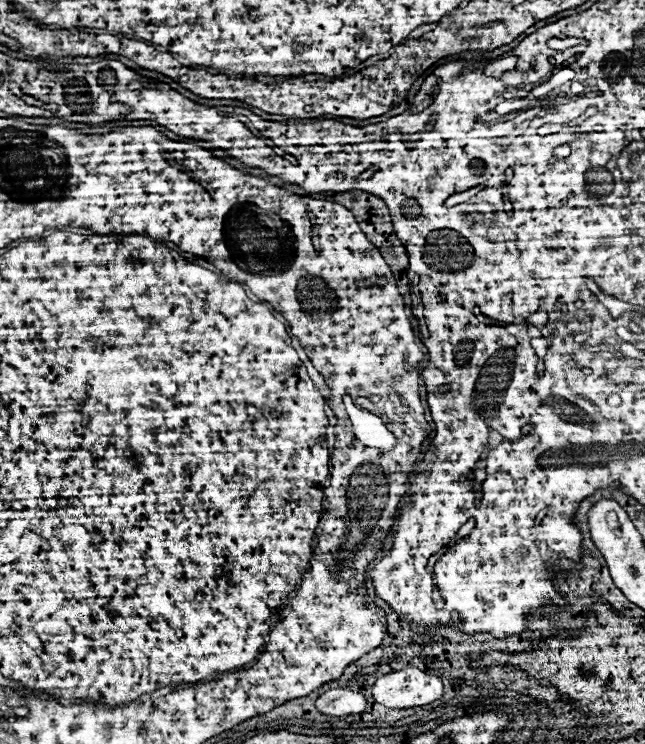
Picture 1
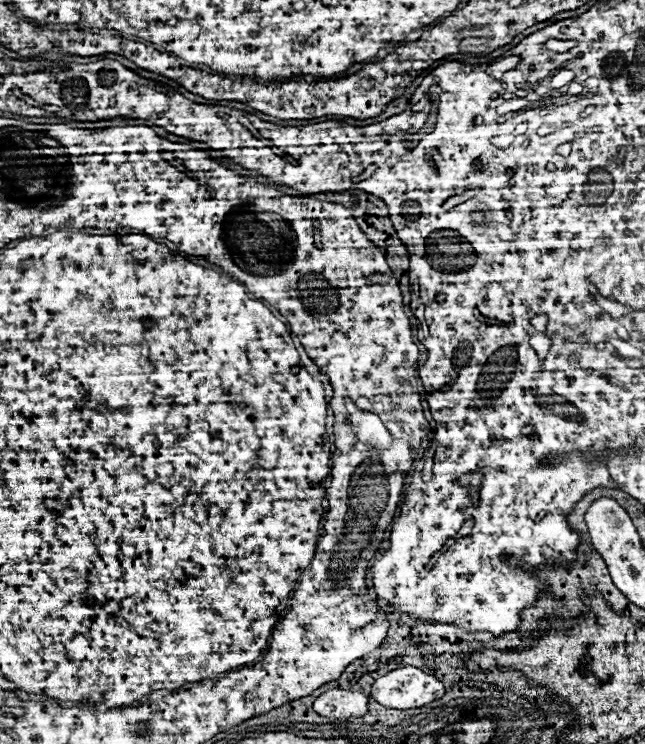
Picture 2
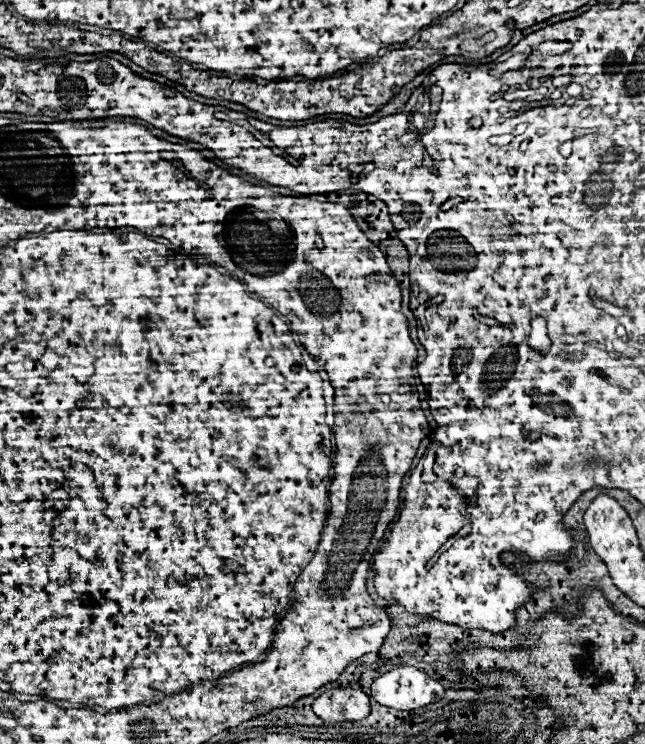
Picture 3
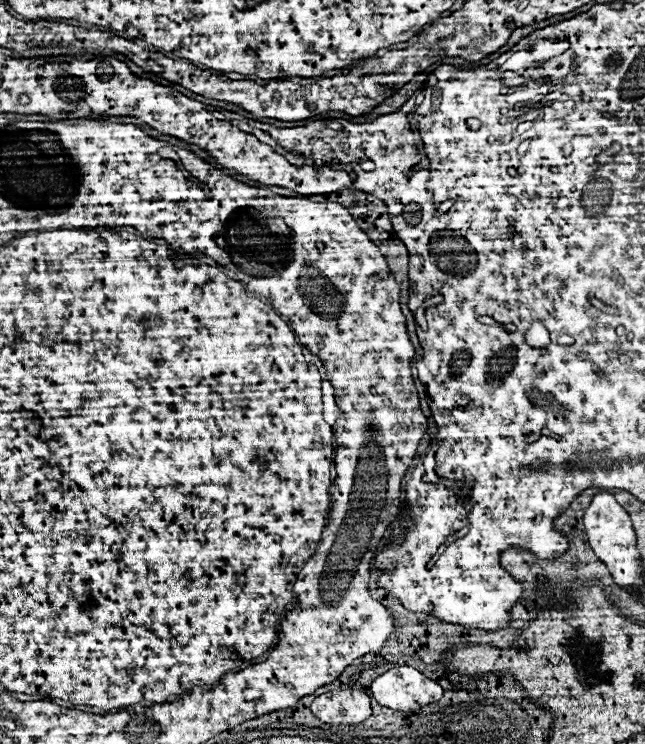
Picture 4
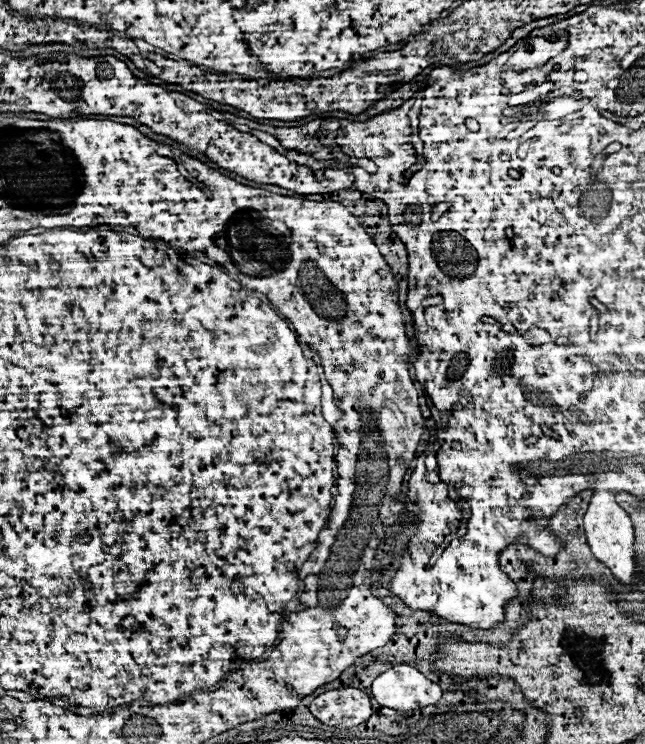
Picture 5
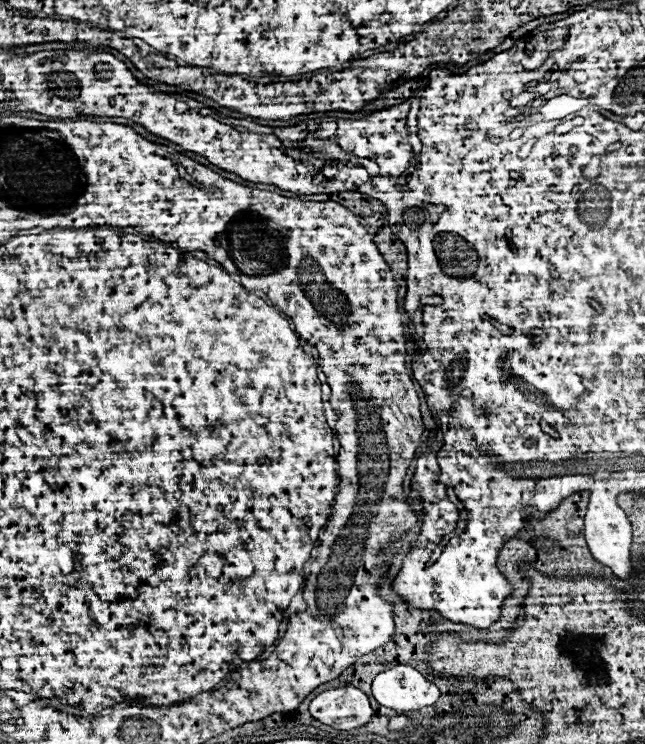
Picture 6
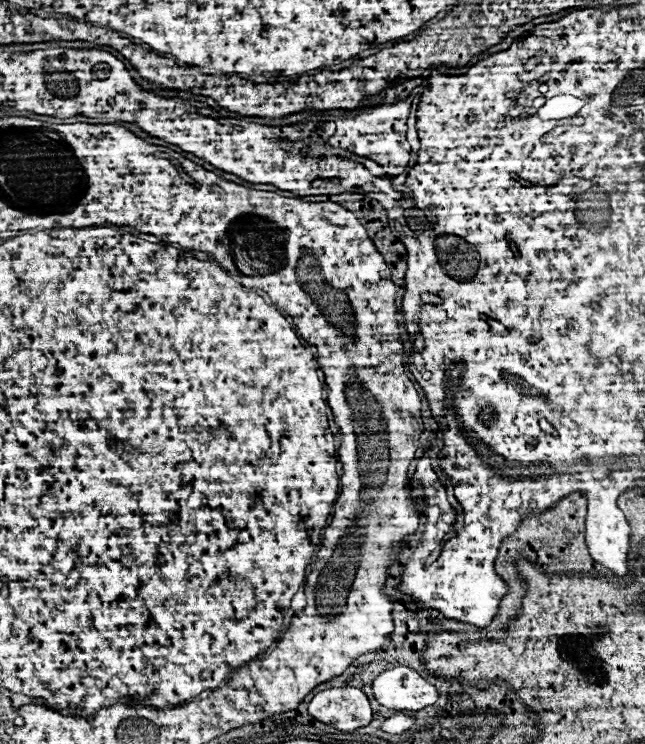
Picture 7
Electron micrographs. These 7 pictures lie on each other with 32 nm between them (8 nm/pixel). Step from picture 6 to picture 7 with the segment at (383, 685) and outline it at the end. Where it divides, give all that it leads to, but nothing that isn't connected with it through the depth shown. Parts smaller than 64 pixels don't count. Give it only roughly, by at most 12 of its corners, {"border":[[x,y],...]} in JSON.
{"border":[[416,670],[378,674],[372,692],[382,706],[418,712],[438,700]]}

